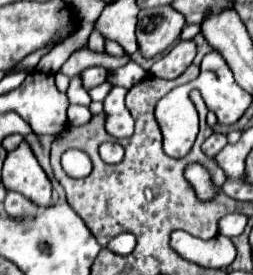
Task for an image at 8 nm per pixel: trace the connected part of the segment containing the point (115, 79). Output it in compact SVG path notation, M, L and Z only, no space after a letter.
M128 61L124 67L108 71L108 83L112 85L120 85L126 89L132 89L134 85L138 85L148 73L134 61Z

